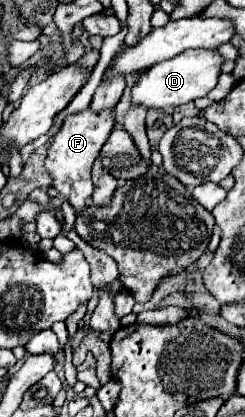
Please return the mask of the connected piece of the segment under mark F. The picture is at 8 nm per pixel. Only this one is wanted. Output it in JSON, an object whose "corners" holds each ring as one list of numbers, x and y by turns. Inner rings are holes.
{"corners":[[85,109,79,113,71,113,65,117,61,129,55,133,53,143,49,145,49,153,45,159,45,167,49,175,53,177,53,189,61,193,61,199,69,201,75,211,83,211,93,193,93,183,91,183,91,167,95,159,101,153,101,147,105,145,107,137,111,135,115,127,115,111,105,109,95,113,93,109]]}

